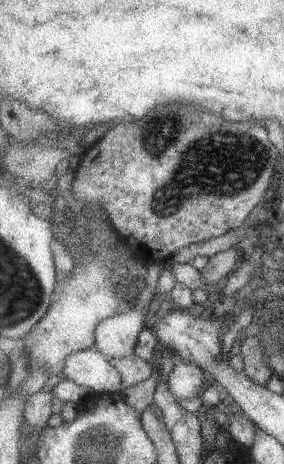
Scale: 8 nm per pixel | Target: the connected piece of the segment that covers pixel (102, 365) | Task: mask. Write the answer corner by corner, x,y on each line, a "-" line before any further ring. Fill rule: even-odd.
98,348
75,352
66,358
65,374
80,386
89,386
98,392
122,394
123,374

